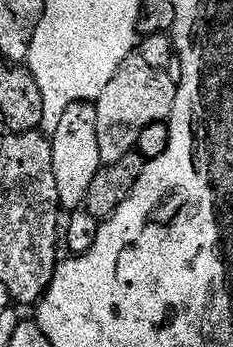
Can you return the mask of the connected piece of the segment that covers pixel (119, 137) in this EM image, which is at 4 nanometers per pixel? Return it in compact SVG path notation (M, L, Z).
M131 55L131 59L119 65L118 72L103 85L96 98L96 133L103 164L120 161L120 157L137 148L140 133L144 133L148 125L167 122L174 113L178 85L166 71L152 69L141 55Z

